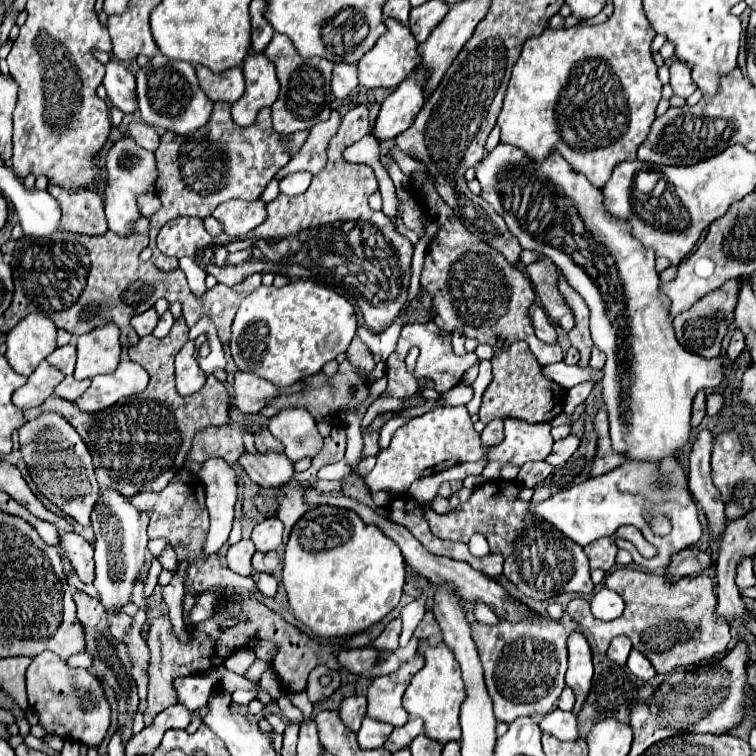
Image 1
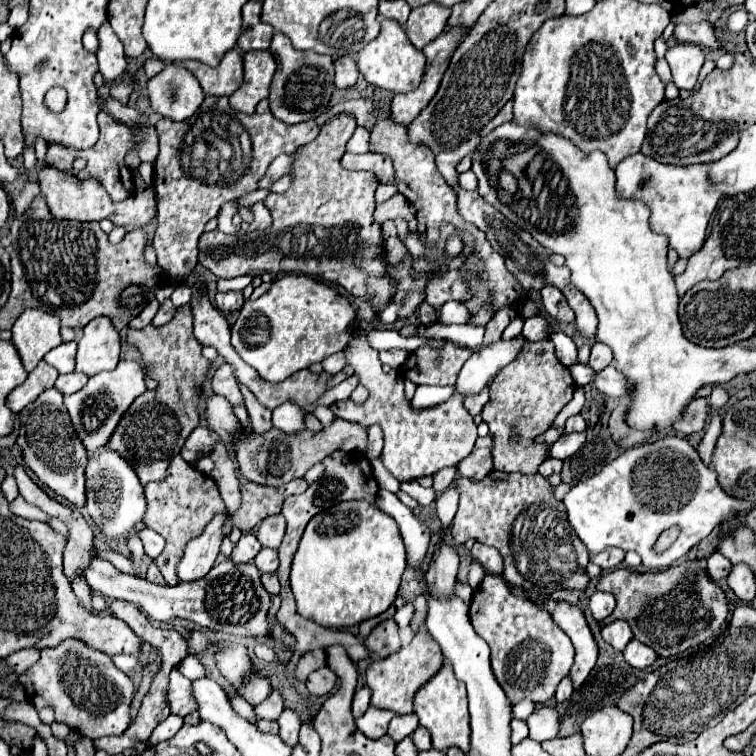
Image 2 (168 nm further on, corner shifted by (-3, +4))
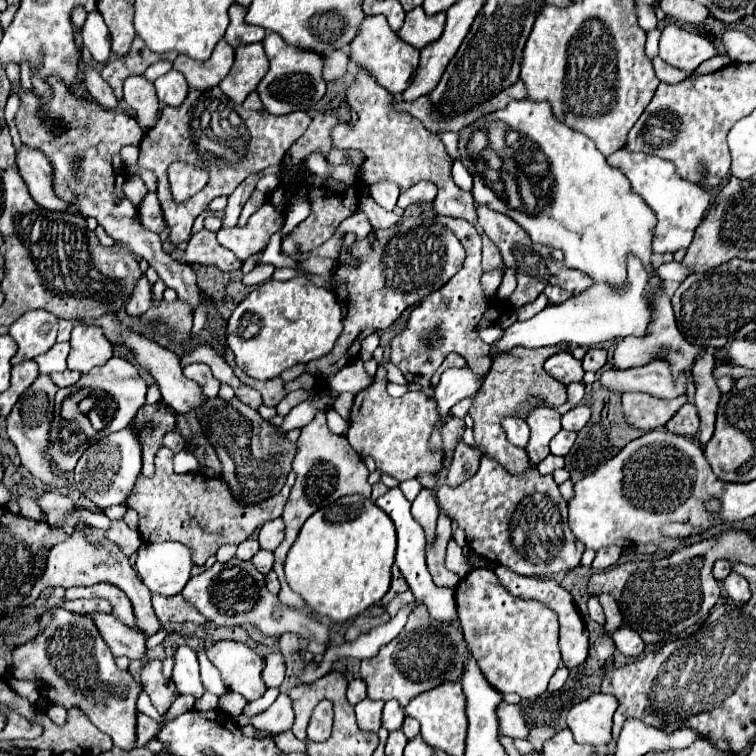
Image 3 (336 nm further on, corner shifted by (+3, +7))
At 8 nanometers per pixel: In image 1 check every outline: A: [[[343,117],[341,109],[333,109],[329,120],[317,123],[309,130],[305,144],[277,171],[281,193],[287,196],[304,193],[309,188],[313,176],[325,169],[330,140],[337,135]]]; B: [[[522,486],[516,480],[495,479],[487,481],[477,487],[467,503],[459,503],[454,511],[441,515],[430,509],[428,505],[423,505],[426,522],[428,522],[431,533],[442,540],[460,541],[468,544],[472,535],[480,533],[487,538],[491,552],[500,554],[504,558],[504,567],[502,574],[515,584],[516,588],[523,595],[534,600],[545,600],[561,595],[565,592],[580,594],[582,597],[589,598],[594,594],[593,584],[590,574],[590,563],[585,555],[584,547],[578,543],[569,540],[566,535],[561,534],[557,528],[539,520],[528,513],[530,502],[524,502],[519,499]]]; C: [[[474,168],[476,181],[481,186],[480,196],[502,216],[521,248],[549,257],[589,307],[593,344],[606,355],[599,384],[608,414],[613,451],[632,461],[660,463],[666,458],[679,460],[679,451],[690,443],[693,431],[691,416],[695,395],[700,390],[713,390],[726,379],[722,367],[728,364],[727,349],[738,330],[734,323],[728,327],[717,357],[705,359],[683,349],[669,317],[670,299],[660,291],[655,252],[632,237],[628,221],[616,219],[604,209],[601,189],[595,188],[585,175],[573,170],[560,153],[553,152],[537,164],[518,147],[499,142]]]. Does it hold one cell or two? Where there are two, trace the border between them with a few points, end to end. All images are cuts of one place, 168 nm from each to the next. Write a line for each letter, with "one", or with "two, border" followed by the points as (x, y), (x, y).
A: two, border (313, 175), (306, 170), (298, 170), (286, 174), (280, 179)
B: one
C: one

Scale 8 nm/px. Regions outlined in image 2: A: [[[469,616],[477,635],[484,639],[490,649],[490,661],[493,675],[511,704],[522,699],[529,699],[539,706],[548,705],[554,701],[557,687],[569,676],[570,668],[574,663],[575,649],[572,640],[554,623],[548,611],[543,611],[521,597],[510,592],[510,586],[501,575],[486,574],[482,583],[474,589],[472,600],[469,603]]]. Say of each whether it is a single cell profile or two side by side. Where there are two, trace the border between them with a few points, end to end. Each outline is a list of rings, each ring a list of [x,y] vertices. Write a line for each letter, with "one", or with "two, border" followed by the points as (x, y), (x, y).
A: one

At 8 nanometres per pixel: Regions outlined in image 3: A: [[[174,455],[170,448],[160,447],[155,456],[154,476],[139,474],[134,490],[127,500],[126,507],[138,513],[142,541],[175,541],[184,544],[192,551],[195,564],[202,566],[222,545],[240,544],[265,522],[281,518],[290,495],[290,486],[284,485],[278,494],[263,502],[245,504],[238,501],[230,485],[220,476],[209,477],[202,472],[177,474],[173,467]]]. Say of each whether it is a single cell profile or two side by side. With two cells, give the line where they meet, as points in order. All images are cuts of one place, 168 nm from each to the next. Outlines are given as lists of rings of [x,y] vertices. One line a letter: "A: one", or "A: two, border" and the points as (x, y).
A: one

